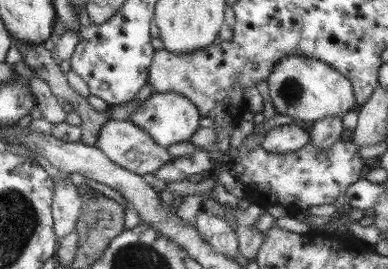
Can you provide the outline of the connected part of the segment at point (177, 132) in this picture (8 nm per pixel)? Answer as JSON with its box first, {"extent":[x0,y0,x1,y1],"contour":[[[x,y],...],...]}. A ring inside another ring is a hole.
{"extent":[129,93,199,149],"contour":[[[153,93],[132,111],[129,121],[167,149],[172,143],[187,141],[198,128],[199,118],[196,107],[179,93]]]}

